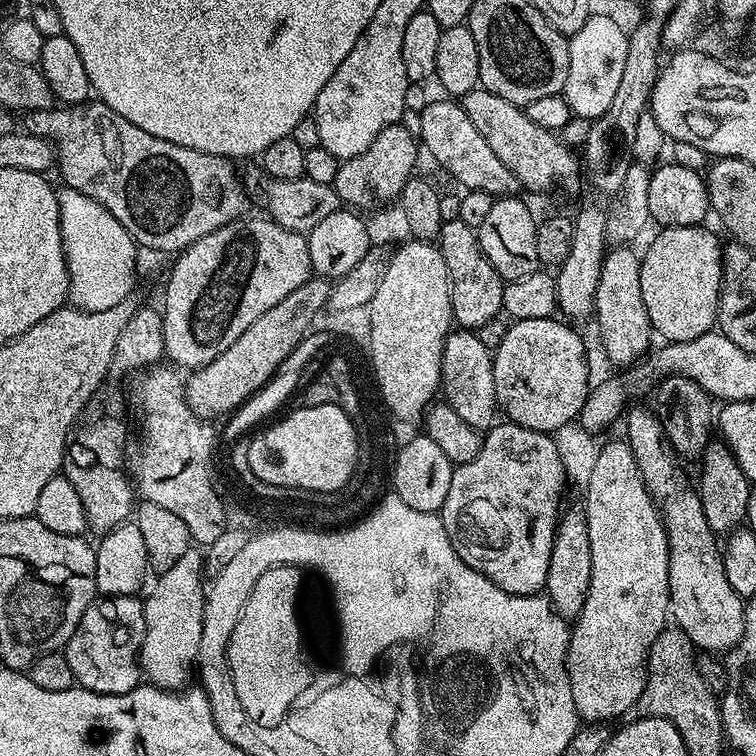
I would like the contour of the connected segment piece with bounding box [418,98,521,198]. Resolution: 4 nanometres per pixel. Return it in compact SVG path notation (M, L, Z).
M443 98L444 100L436 100L433 104L428 104L420 112L420 132L418 128L418 140L424 148L461 184L464 190L482 190L489 192L493 198L501 196L511 196L521 187L518 178L502 164L497 154L490 150L487 145L486 138L478 132L478 129L470 118L467 117L466 110L461 108L455 99Z

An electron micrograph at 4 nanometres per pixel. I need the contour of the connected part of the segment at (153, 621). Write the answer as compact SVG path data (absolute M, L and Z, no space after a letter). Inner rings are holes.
M190 550L182 554L170 566L170 570L159 573L156 585L152 588L152 593L144 600L144 617L146 618L146 630L142 638L140 647L140 667L143 675L155 687L165 690L180 690L189 683L190 670L198 654L198 642L202 638L202 618L204 617L204 597L206 595L206 560L200 556L196 550Z

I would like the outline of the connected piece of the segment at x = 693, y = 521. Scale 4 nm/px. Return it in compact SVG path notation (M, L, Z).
M629 407L626 412L628 420L628 436L626 443L632 449L636 459L636 469L644 480L646 490L652 496L652 502L660 509L664 521L664 529L668 535L668 553L670 554L670 574L668 575L668 602L670 616L675 627L688 635L690 642L704 654L727 654L736 647L736 643L744 633L745 597L738 595L734 586L730 586L730 578L726 578L724 557L721 545L715 532L710 530L710 522L706 522L706 514L702 514L702 502L699 491L688 485L688 476L680 469L681 457L672 448L667 436L665 421L648 408Z

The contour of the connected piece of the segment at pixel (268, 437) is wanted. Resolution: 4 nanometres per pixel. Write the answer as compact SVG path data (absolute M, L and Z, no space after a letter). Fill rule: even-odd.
M300 406L297 409L247 445L250 470L254 470L262 482L274 486L340 492L355 474L360 444L355 426L338 406Z

